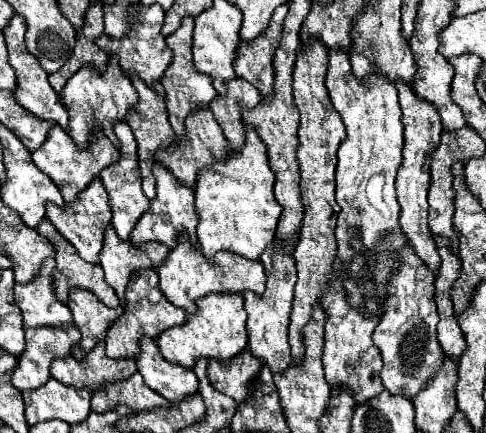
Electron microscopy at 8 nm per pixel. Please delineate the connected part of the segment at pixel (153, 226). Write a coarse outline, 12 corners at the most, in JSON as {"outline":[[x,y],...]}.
{"outline":[[160,163],[152,167],[156,199],[130,237],[134,247],[158,241],[196,245],[194,191]]}

